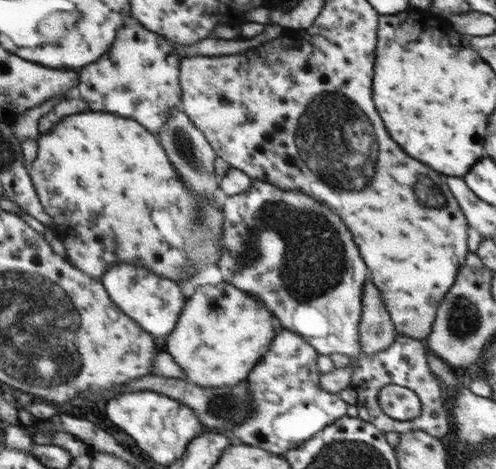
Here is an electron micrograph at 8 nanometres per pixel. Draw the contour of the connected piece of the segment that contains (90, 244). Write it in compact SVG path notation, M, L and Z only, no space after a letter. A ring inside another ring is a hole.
M86 112L86 114L76 114L65 118L60 124L57 124L52 132L42 134L39 138L39 157L32 166L31 174L33 175L34 183L37 185L38 193L40 194L42 203L46 206L46 211L54 217L57 225L64 230L63 238L68 246L68 259L76 264L78 268L84 272L88 272L98 279L102 279L110 267L115 264L127 262L128 264L135 264L136 266L147 267L150 272L156 272L158 276L179 282L183 270L191 270L191 272L200 273L210 264L214 264L220 253L222 254L222 242L220 242L223 234L224 216L222 216L222 209L218 208L216 200L210 200L210 203L202 203L198 206L196 194L190 192L190 188L186 188L186 184L182 182L181 176L177 169L174 168L173 161L169 159L168 153L164 146L160 143L157 136L149 131L132 118L126 118L112 112ZM195 231L207 233L205 237L197 237Z

